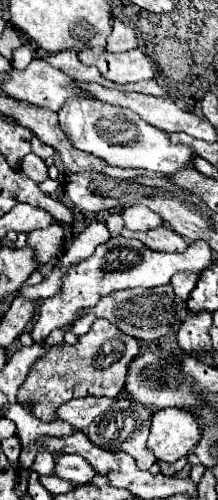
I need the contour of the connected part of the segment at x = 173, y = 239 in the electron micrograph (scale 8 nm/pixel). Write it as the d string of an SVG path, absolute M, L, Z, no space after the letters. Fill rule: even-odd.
M159 225L151 231L145 231L145 233L133 233L129 229L123 229L121 235L135 237L135 239L143 241L147 247L159 249L159 251L183 251L187 247L187 241L183 237L179 237L179 233L175 233L167 225Z

